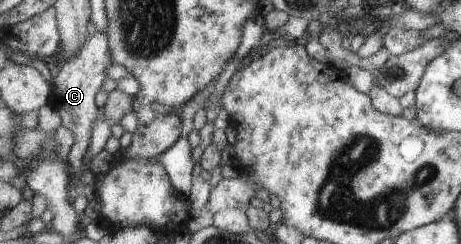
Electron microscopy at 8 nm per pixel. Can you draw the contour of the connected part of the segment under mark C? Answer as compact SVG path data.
M95 33L89 37L75 59L65 62L52 82L53 89L48 104L60 114L62 126L68 128L75 138L67 159L72 174L83 166L83 158L91 144L93 126L99 118L99 106L95 102L95 96L103 88L103 82L107 80L111 64L116 63L111 49L107 34Z

